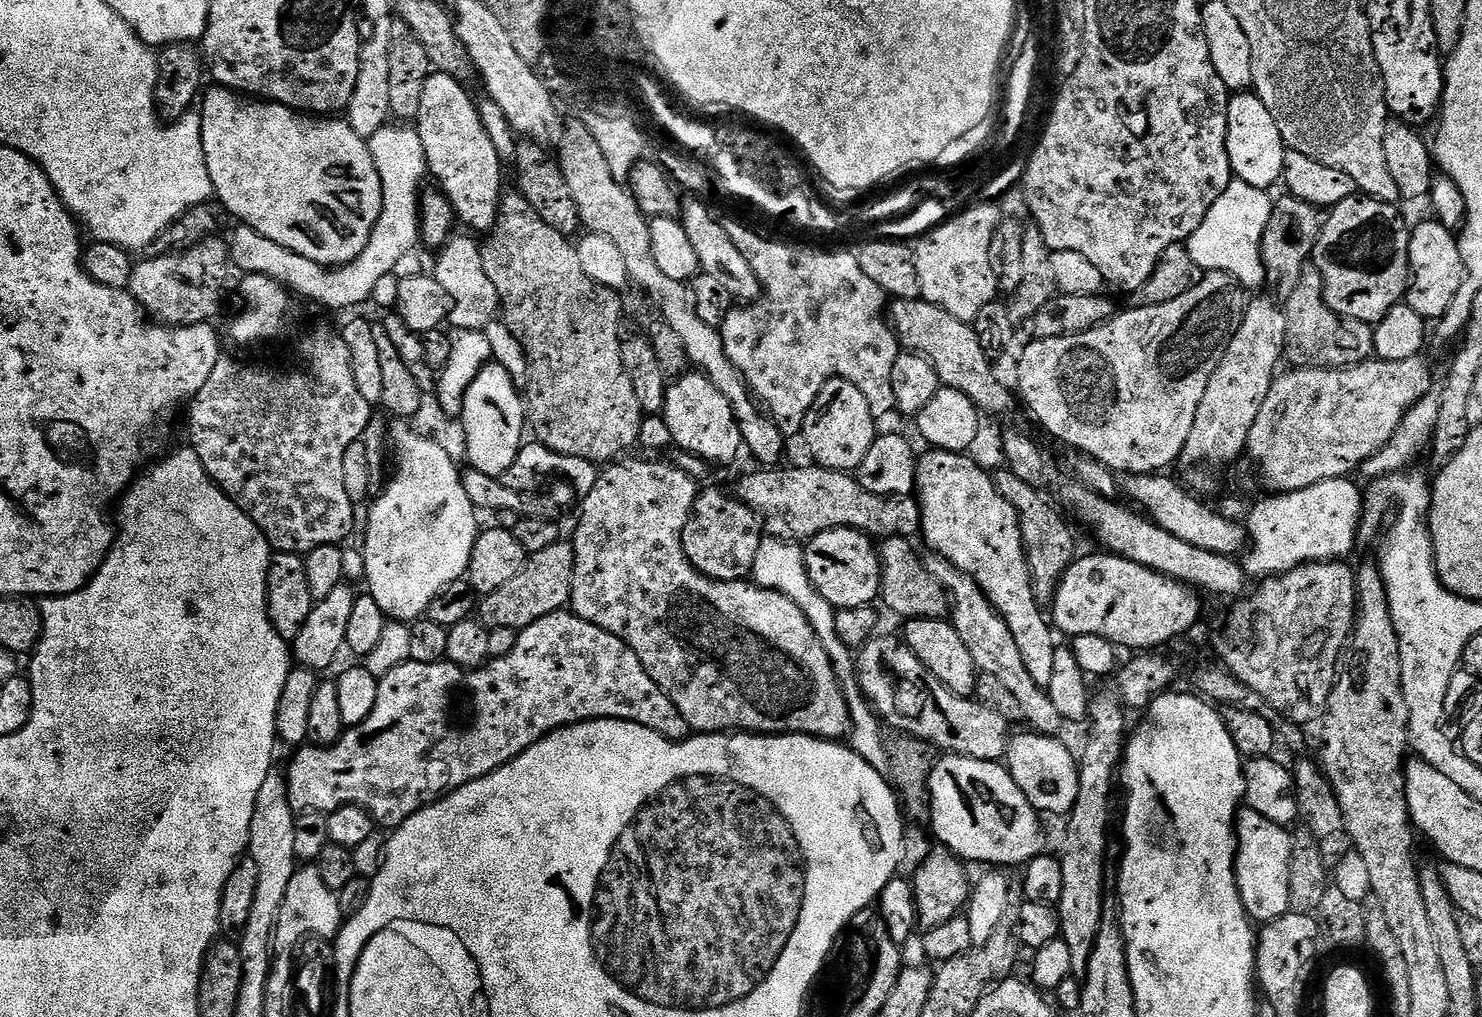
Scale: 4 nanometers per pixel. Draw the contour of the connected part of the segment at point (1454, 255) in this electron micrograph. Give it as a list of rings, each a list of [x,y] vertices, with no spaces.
[[[1435,218],[1424,220],[1411,229],[1410,242],[1410,287],[1406,293],[1406,303],[1425,321],[1436,322],[1450,310],[1458,290],[1465,278],[1464,263],[1460,253],[1460,242],[1449,225],[1440,223]]]

